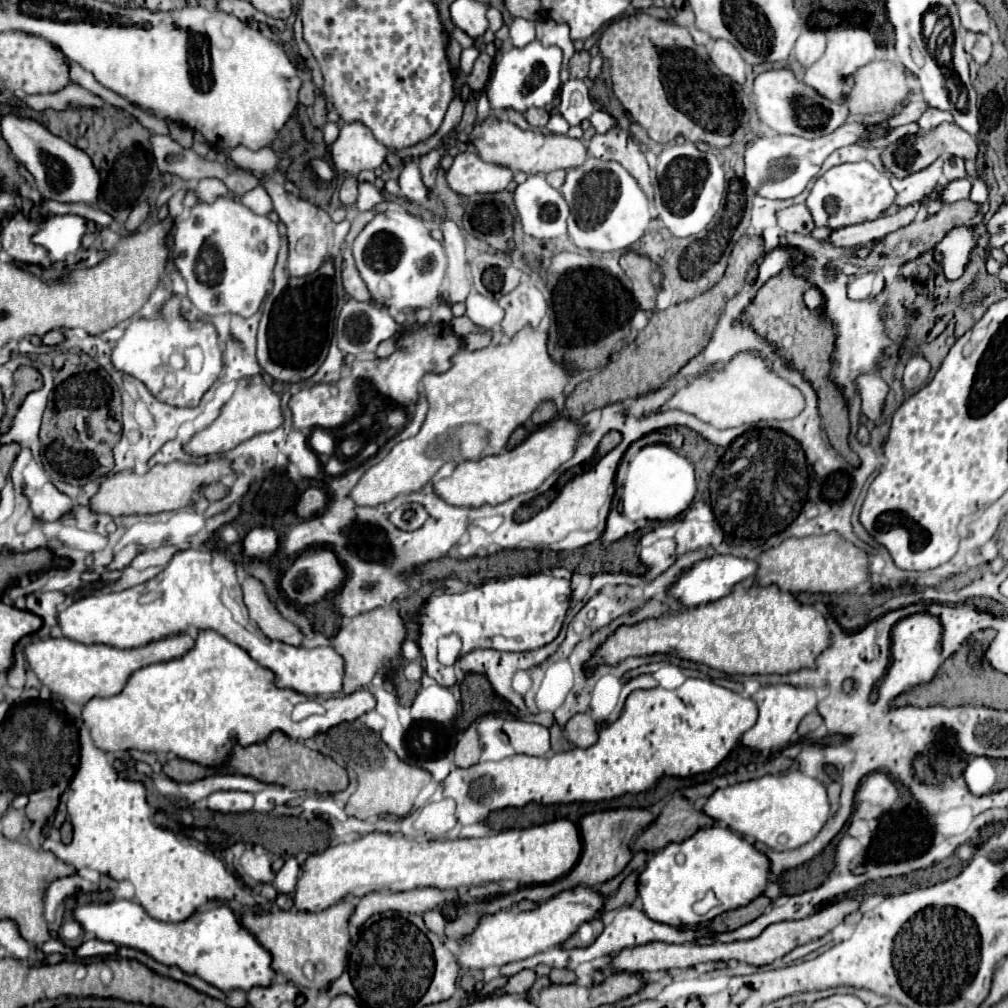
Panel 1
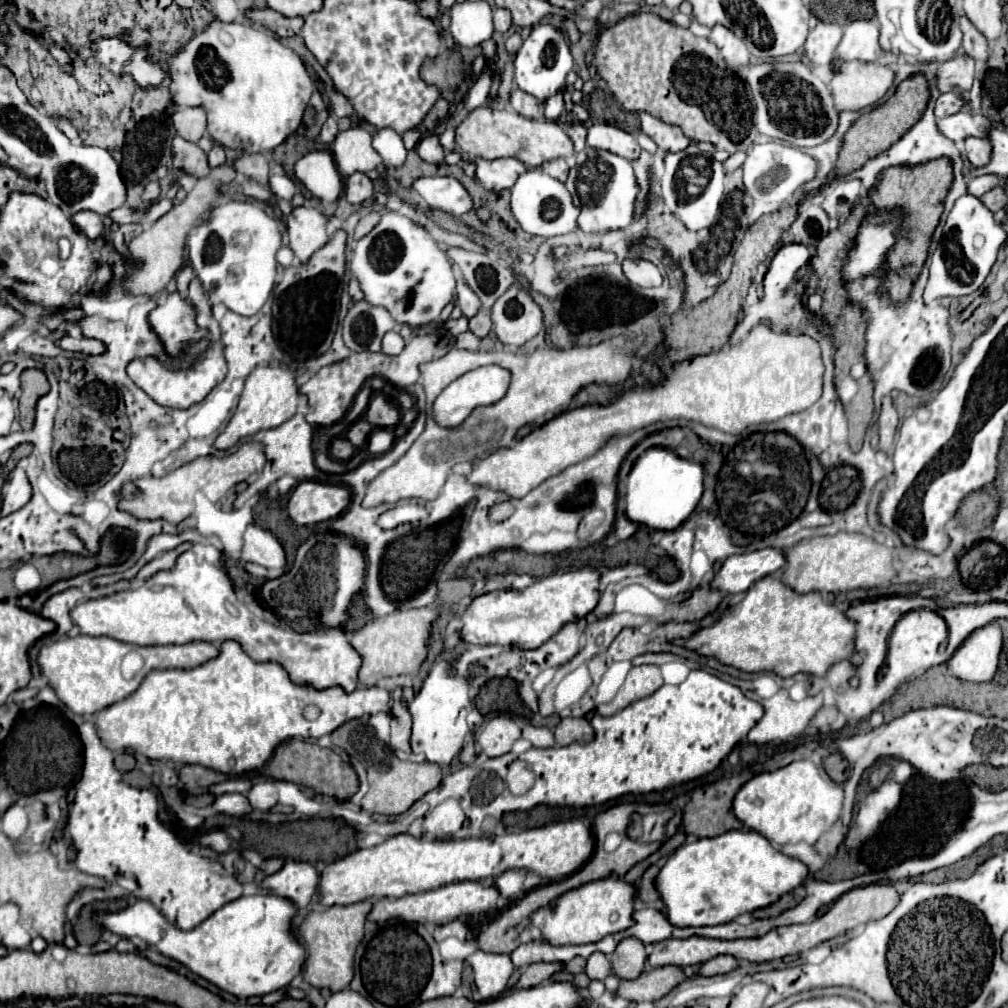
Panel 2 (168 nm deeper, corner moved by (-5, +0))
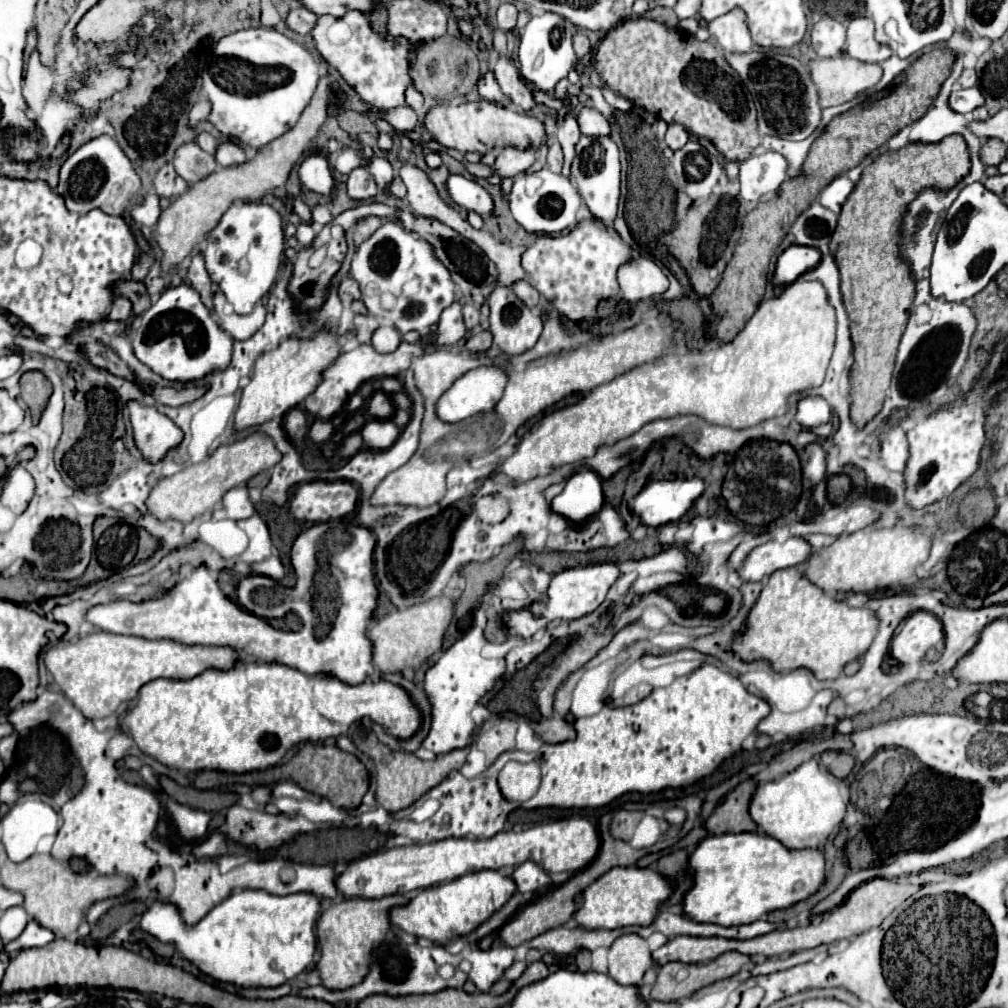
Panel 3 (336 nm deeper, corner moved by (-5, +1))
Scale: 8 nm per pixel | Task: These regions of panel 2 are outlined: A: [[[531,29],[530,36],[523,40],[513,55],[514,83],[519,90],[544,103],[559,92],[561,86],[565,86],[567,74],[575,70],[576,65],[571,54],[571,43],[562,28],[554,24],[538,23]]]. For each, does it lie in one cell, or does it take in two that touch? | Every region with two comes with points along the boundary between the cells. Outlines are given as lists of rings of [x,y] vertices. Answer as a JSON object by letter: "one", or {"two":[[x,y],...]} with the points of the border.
{"A":"one"}

